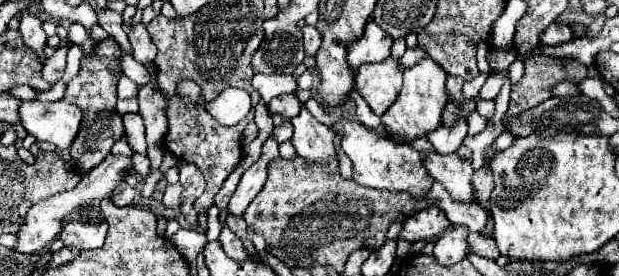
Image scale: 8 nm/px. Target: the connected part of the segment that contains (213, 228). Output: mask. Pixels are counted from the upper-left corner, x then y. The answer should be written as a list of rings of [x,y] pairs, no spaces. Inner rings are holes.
[[[212,205],[207,210],[208,227],[206,230],[206,237],[208,242],[218,240],[222,225],[219,222],[220,210],[217,206]]]

